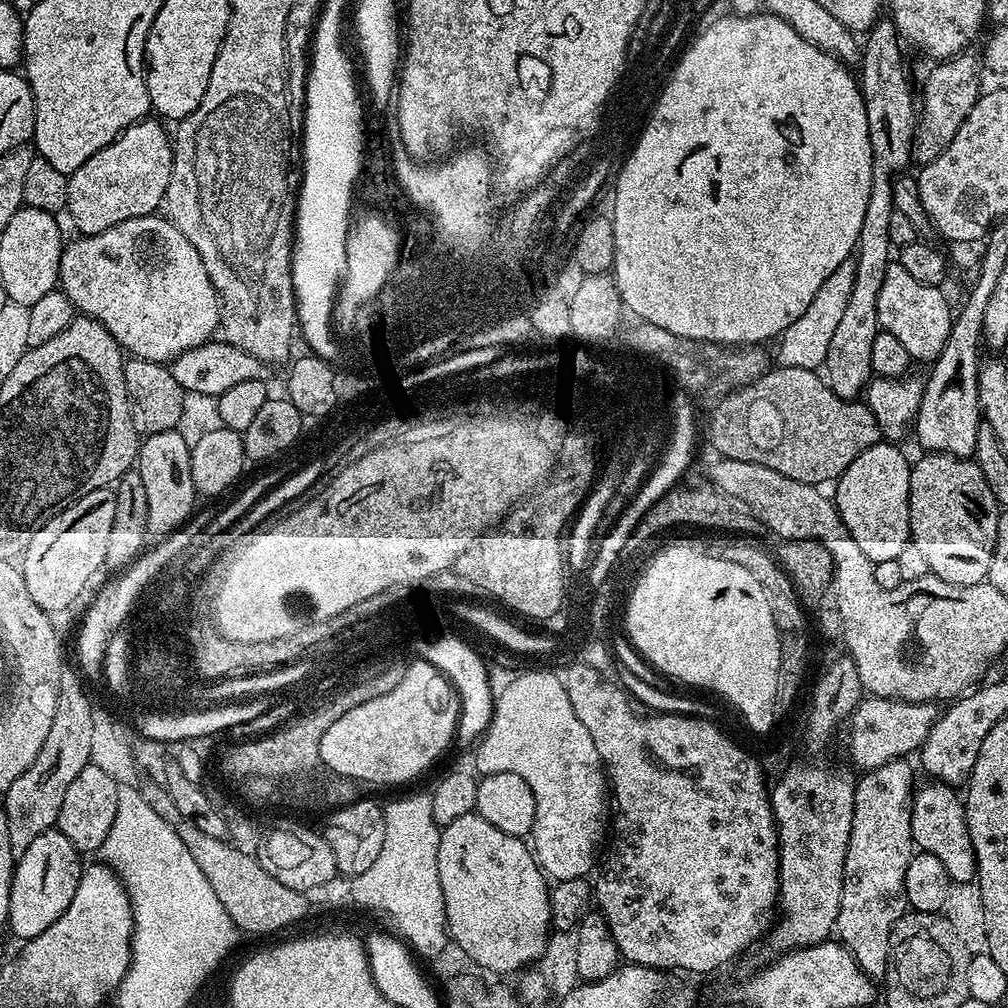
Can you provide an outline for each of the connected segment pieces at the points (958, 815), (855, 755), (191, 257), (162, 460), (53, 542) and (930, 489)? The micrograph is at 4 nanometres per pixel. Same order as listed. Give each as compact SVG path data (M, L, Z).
M928 782L924 789L915 793L912 801L912 842L921 852L934 854L942 866L946 866L946 874L950 874L953 884L971 884L976 880L976 855L970 842L970 834L964 817L964 802L957 789L939 782Z
M881 696L861 699L847 721L848 756L860 770L877 768L886 762L907 757L924 745L938 715L935 703L915 704L909 700L883 700Z
M160 214L130 218L110 230L93 236L81 235L67 245L60 256L58 288L70 298L77 313L99 320L118 341L129 357L168 364L182 353L202 346L217 335L220 328L220 298L202 266L194 246Z
M177 430L143 437L138 453L138 471L146 486L149 537L163 538L171 535L187 524L197 507L198 493L190 470L191 457L191 447Z
M111 487L99 488L64 508L34 538L22 553L22 571L30 598L38 602L43 612L57 614L68 608L84 592L96 571L104 568L106 546L113 529L115 491Z
M941 452L921 455L921 460L911 465L910 490L908 491L908 530L910 542L926 558L929 573L958 586L974 586L987 581L994 542L998 538L1000 503L990 494L986 476L976 465L975 459L947 456Z

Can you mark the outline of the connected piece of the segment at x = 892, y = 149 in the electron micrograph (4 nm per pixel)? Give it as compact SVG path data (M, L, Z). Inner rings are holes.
M881 18L868 29L862 44L862 55L858 65L860 93L866 106L866 126L870 130L872 151L872 181L870 202L866 202L866 218L862 218L862 230L858 230L856 243L853 289L847 299L846 310L831 337L830 348L822 367L828 381L828 389L844 400L856 400L867 389L874 373L870 362L870 350L880 328L878 322L878 290L890 263L888 255L894 252L890 242L890 214L896 211L892 183L901 173L909 171L913 163L912 143L916 141L918 102L911 92L908 72L900 61L902 37L890 18Z

